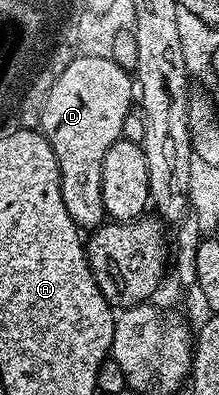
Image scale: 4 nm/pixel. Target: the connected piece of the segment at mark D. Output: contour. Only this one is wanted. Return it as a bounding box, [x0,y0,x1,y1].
[38,54,133,232]

